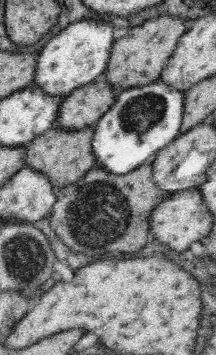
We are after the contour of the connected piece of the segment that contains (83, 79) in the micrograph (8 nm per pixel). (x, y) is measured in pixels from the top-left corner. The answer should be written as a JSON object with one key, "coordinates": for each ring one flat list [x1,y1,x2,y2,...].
{"coordinates":[[82,18,68,24,50,38,40,52,32,84,39,86,48,94,58,94,64,98,74,89,102,78,114,50,114,32,115,28,102,20]]}

